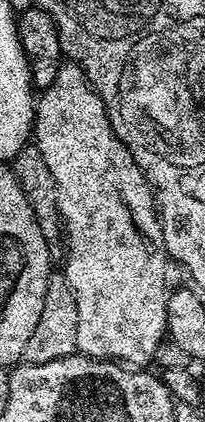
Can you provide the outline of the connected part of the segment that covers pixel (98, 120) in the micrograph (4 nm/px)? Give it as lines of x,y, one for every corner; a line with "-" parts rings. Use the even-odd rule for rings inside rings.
72,61
62,62
59,73
55,73
55,81
47,85
36,96
35,99
35,118
33,121
32,134
35,136
35,145
39,153
43,153
43,161
47,161
47,169
51,169
51,177
55,177
55,185
59,193
57,202
57,213
61,217
61,227
65,231
65,243
69,248
65,251
65,267
63,274
71,285
75,293
75,305
79,305
79,337
77,338
77,350
82,355
89,355
93,359
108,359
116,361
122,365
132,365
134,368
141,369
146,365
152,364
157,354
159,346
166,338
167,332
167,301
169,291
165,287
165,242
163,241
163,229
161,219
157,215
157,203
153,200
153,191
149,188
149,182
145,179
145,174
139,169
135,157
119,141
111,121
107,117
107,109
95,89
87,81
83,69
78,63

